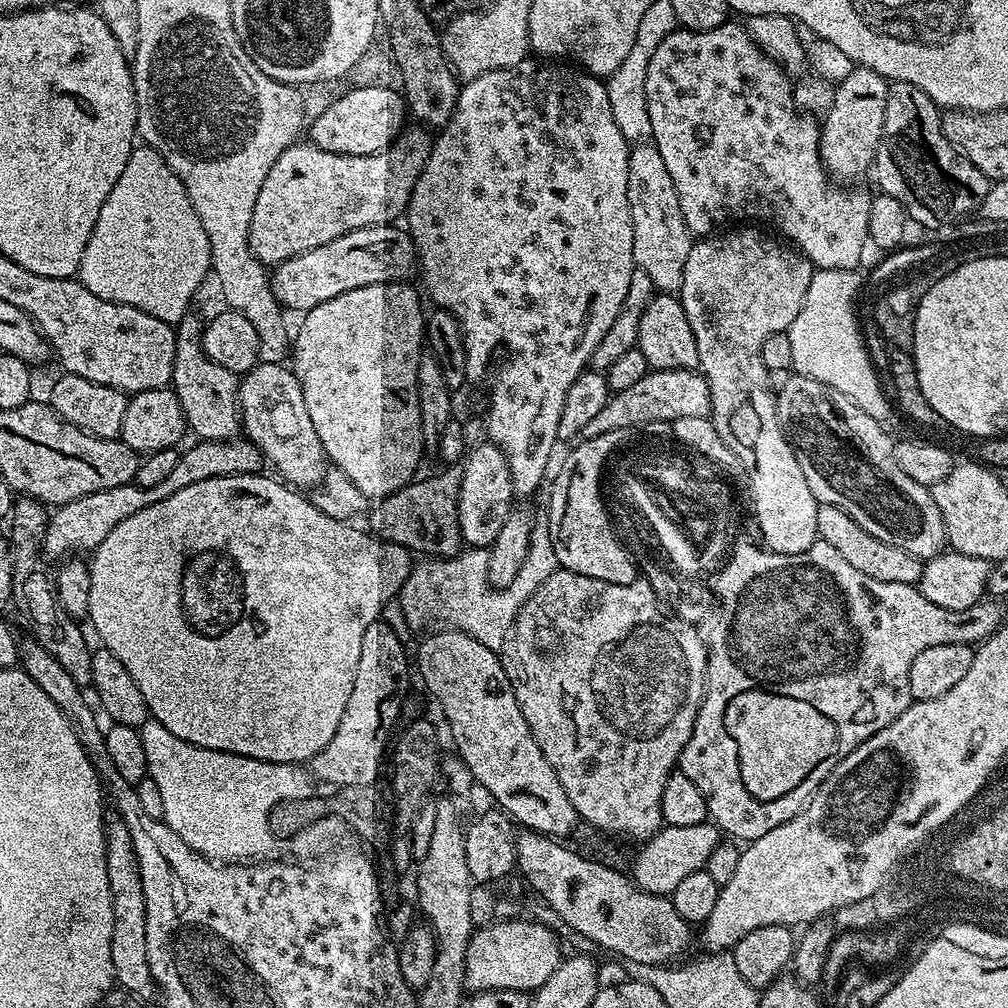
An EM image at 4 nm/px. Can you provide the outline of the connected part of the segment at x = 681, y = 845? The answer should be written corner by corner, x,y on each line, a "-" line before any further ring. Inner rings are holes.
705,822
698,826
664,826
650,839
643,841
640,853
632,864
632,881
642,890
655,896
671,897
672,892
689,874
707,869
710,854
722,843
722,833
715,824

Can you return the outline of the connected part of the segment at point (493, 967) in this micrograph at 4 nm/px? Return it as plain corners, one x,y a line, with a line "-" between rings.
522,919
492,922
473,931
464,958
464,982
473,993
491,992
493,988
531,993
554,974
562,959
555,934
544,924

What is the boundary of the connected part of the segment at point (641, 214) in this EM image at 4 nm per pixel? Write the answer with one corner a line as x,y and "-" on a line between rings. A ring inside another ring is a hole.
651,142
637,143
628,153
628,205
634,226
636,267
650,274
653,289
664,294
679,293
694,237
682,218
682,206
674,182
670,182
666,162
662,162
662,154

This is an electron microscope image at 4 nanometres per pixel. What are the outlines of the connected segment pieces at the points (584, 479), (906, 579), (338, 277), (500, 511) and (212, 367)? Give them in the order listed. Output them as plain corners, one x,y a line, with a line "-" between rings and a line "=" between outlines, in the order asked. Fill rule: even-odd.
610,430
598,438
580,440
576,449
564,460
564,465
551,477
552,493
548,496
550,539
559,567
566,572
586,574
611,584
629,584
638,579
638,567
610,515
605,493
600,493
600,475
612,451
630,436
629,430
=
818,503
816,535
826,542
826,546
834,546
834,550
838,550
838,554
842,554
842,558
846,558
846,562
850,562
850,566
854,566
854,570
858,570
870,578
878,578
878,582
902,582
915,585
920,583
924,566
918,557
911,556
898,546
890,546
886,542
874,538
874,534
862,530
862,526
858,526
858,522
854,522
854,518
850,518
850,514
846,514
846,510
838,510
838,506
=
390,223
350,230
326,242
326,246
306,250
275,265
270,272
274,298
285,309
293,308
297,314
303,314
314,306
322,306
322,302
330,302
330,298
338,298
338,294
346,294
346,290
358,290
358,286
407,281
408,275
418,268
416,247
407,231
396,227
400,226
=
483,442
464,456
462,486
458,490
458,522
464,531
464,543
469,549
492,547
494,538
502,531
502,525
512,513
514,493
510,466
504,451
491,442
=
189,314
175,325
174,370
170,387
182,406
185,423
195,437
201,440
235,439
242,430
239,411
241,377
209,358
202,346
201,321
196,321
194,316

